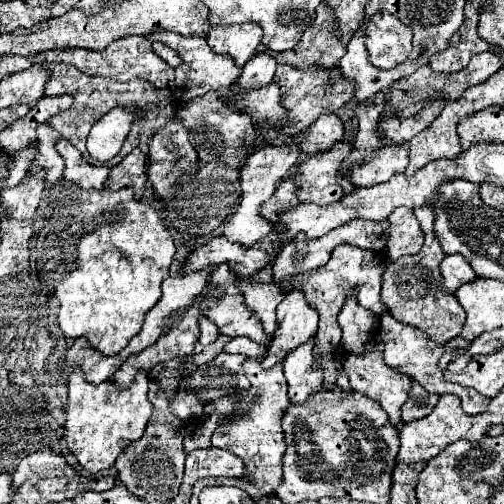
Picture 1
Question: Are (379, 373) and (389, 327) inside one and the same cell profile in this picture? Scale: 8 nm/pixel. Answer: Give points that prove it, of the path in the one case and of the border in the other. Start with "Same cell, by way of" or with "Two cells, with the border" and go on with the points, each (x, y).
Two cells, with the border (376, 337), (383, 343), (385, 364), (400, 373), (409, 375), (414, 381)

